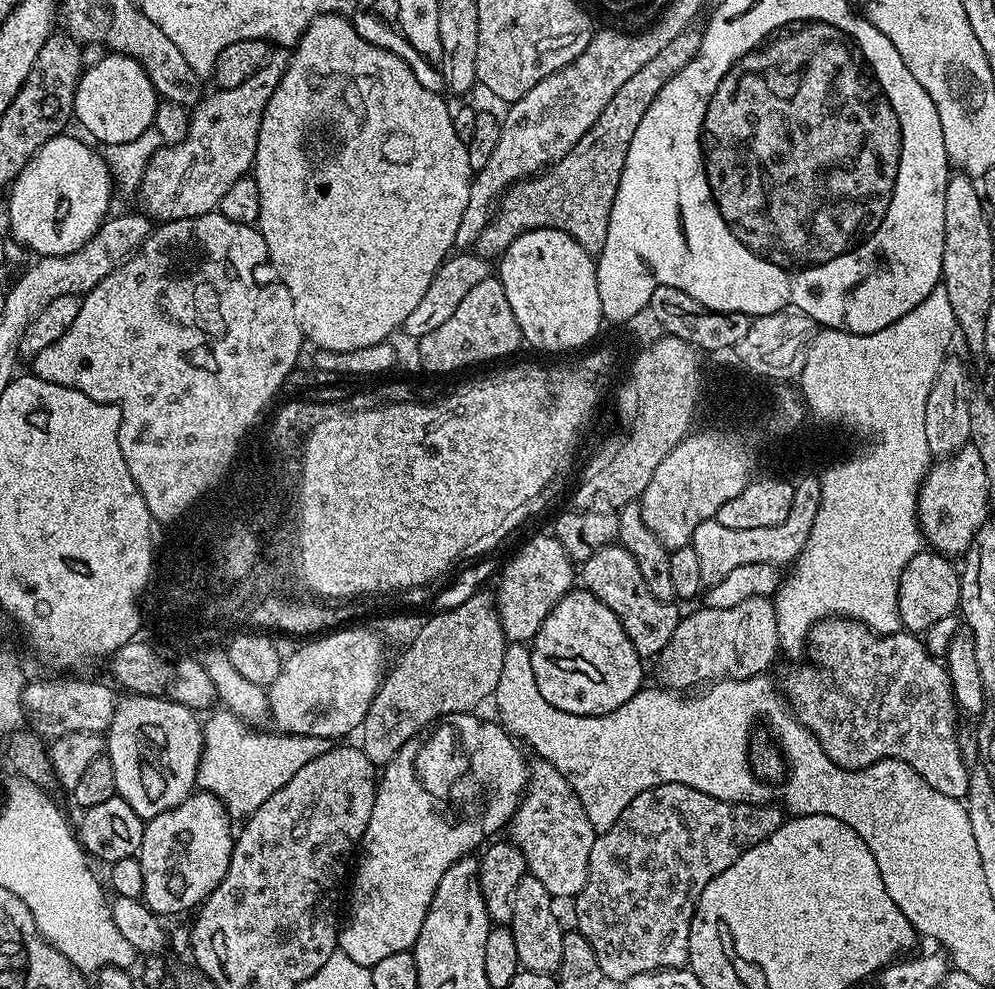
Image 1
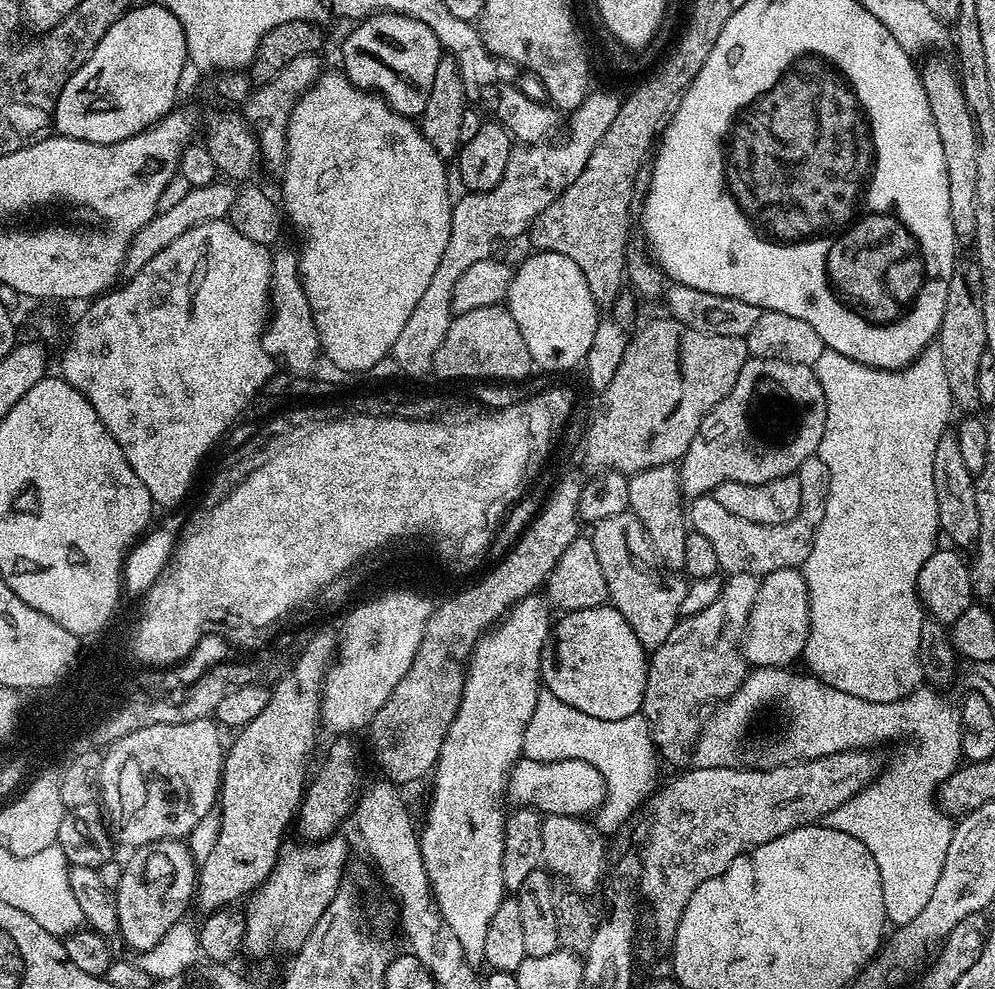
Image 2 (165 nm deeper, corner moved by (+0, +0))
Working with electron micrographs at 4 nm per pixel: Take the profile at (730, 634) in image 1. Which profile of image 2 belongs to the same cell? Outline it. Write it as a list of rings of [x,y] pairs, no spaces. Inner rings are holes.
[[[800,568],[774,570],[760,580],[758,598],[750,610],[742,645],[745,660],[752,668],[786,668],[795,665],[795,660],[803,657],[809,626],[808,587],[803,571]]]

